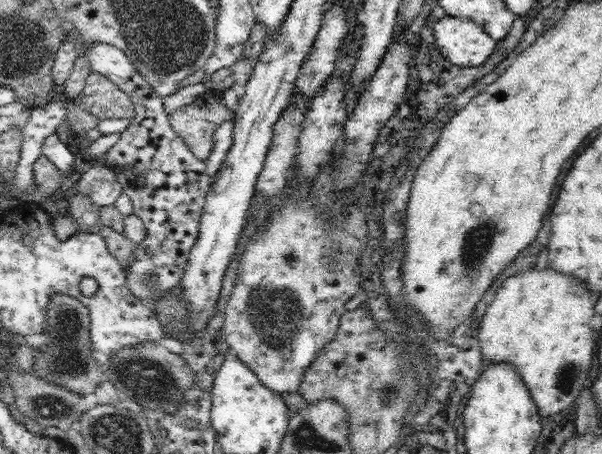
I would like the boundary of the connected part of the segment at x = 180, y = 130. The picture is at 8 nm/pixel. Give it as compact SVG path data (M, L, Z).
M211 87L208 90L196 97L196 99L183 107L177 108L169 117L173 130L183 137L187 142L187 146L191 148L191 152L203 161L206 161L211 154L214 146L214 133L217 127L227 121L227 119L234 119L235 109L229 109L225 106L221 92L214 90Z

